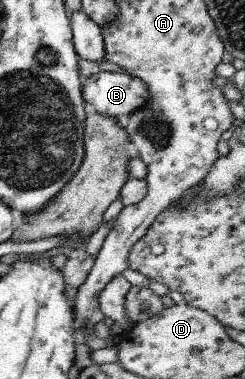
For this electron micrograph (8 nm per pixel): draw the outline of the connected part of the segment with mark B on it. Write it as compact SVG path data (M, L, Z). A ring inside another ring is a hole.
M98 72L81 82L81 97L97 114L124 120L147 101L141 79L118 72Z

